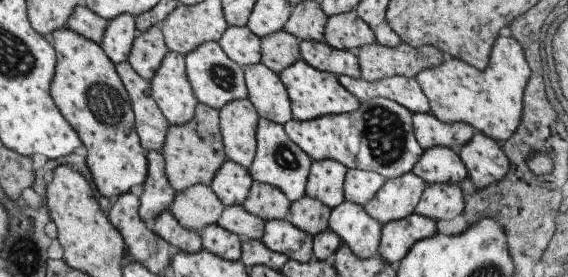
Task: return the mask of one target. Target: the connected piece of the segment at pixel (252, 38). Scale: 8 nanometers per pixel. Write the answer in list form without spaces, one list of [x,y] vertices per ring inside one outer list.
[[[244,25],[229,26],[218,40],[222,50],[241,67],[261,62],[261,38]]]

